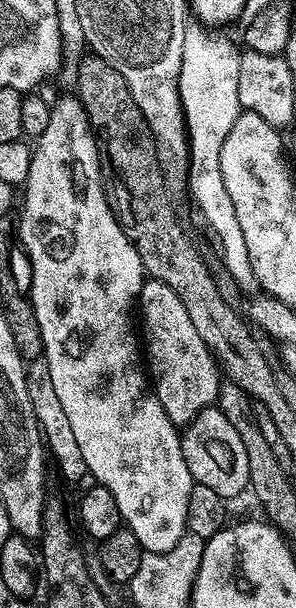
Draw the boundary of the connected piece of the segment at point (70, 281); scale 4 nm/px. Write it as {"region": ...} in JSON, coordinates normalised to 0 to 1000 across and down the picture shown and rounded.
{"region":[[[257,155],[220,156],[189,171],[169,174],[159,212],[145,222],[118,229],[108,243],[101,283],[78,303],[84,314],[84,342],[64,352],[64,385],[84,414],[105,429],[105,475],[98,493],[111,498],[118,521],[132,528],[132,548],[152,569],[145,589],[159,594],[159,607],[172,607],[172,633],[186,633],[186,653],[199,653],[199,666],[213,666],[213,679],[226,686],[226,699],[240,699],[240,712],[253,712],[253,732],[267,732],[274,760],[294,765],[301,778],[338,799],[375,804],[375,817],[389,817],[389,831],[402,831],[412,862],[470,890],[480,908],[551,911],[605,896],[605,890],[632,878],[632,824],[645,824],[645,804],[655,793],[645,771],[632,771],[632,758],[618,752],[611,715],[601,701],[574,694],[551,679],[551,666],[537,666],[527,646],[517,645],[480,579],[470,576],[470,551],[449,546],[456,538],[456,500],[476,488],[476,470],[493,462],[490,438],[470,429],[470,416],[456,416],[456,403],[436,400],[429,383],[402,370],[389,350],[368,342],[368,326],[355,322],[355,304],[341,291],[341,253],[328,247],[328,229],[301,204],[294,186]]]}

